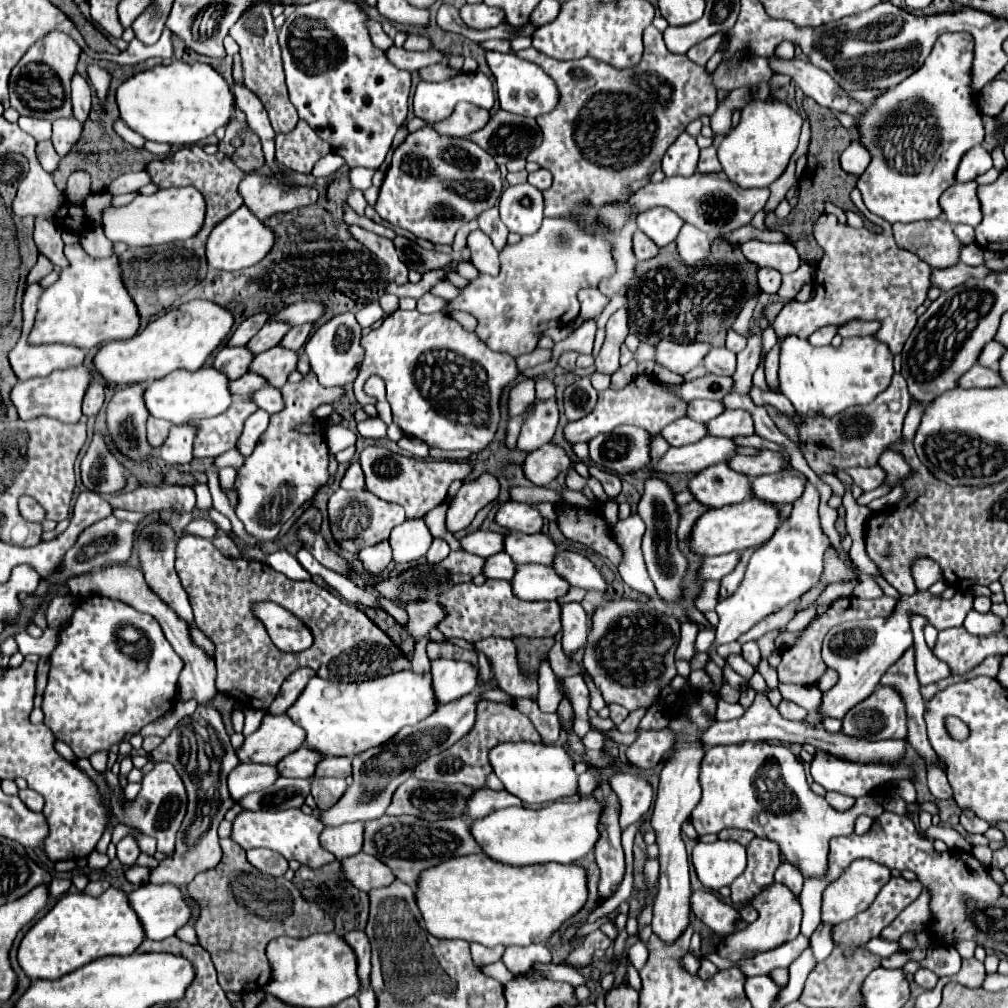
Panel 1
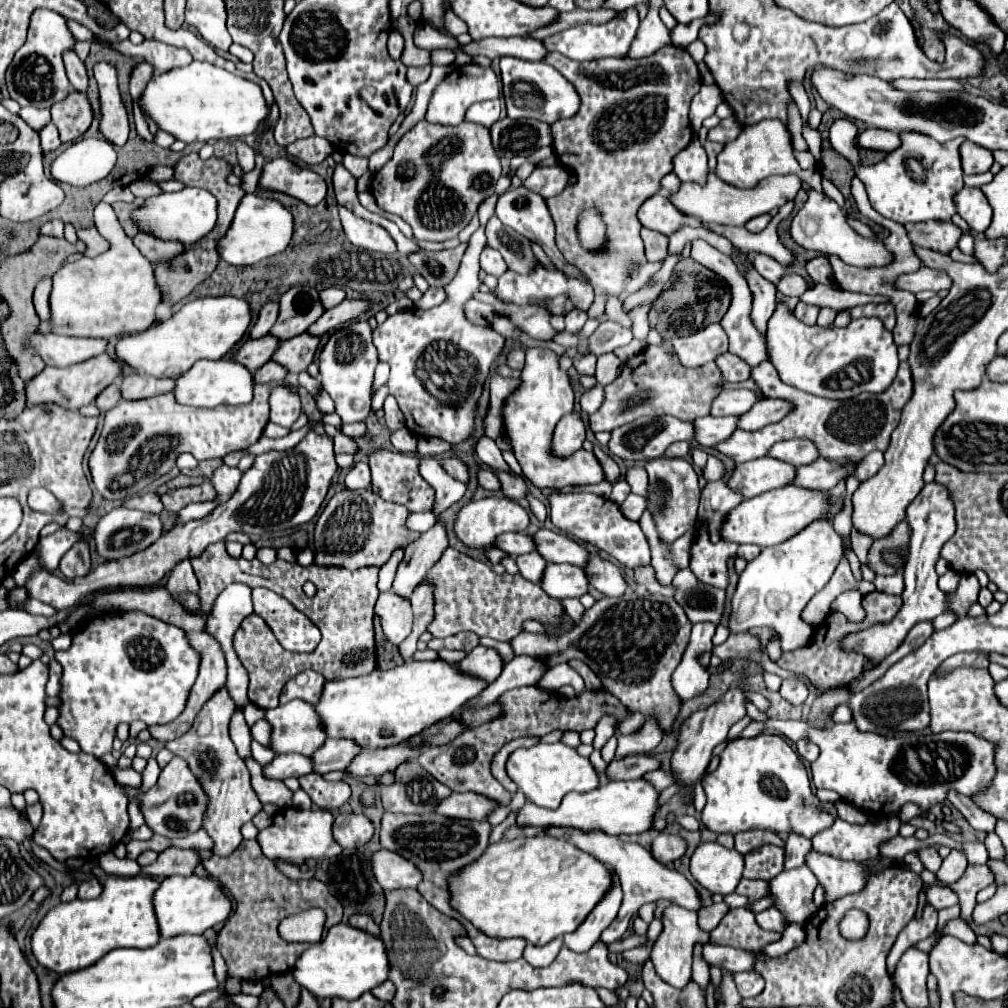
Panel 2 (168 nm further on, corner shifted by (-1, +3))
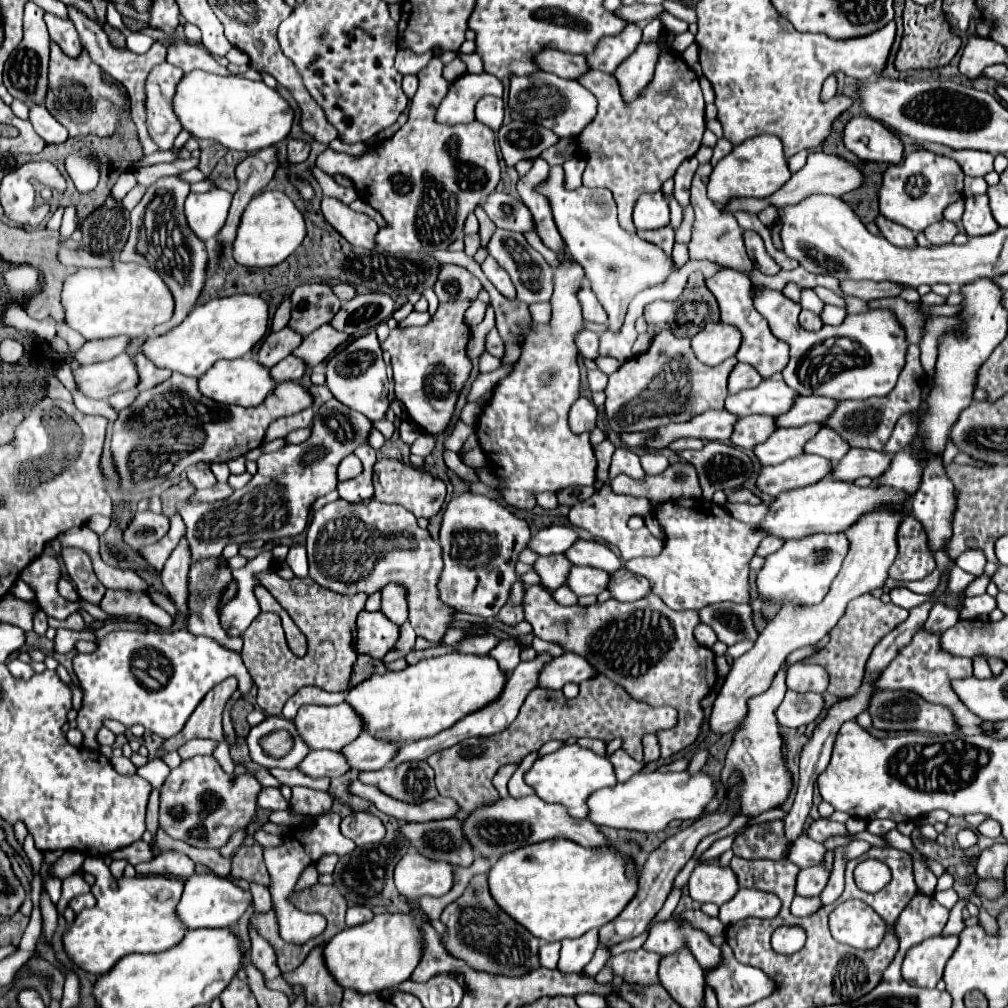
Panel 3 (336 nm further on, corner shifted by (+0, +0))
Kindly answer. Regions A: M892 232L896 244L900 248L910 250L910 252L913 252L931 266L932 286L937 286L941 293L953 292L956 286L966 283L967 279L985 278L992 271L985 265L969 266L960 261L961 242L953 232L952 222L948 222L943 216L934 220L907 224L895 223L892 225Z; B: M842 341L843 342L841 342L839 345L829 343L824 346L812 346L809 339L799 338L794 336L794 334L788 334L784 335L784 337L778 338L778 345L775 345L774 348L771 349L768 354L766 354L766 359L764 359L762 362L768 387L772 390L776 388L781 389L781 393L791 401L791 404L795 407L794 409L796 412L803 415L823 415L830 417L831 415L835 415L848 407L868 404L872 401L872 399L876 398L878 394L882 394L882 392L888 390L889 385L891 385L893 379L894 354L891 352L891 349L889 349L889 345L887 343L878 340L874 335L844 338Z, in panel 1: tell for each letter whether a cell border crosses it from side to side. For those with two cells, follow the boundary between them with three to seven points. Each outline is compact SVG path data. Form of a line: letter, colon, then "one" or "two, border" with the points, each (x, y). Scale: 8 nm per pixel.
A: two, border (960, 261), (953, 265), (932, 269)
B: two, border (779, 344), (778, 366), (777, 387)

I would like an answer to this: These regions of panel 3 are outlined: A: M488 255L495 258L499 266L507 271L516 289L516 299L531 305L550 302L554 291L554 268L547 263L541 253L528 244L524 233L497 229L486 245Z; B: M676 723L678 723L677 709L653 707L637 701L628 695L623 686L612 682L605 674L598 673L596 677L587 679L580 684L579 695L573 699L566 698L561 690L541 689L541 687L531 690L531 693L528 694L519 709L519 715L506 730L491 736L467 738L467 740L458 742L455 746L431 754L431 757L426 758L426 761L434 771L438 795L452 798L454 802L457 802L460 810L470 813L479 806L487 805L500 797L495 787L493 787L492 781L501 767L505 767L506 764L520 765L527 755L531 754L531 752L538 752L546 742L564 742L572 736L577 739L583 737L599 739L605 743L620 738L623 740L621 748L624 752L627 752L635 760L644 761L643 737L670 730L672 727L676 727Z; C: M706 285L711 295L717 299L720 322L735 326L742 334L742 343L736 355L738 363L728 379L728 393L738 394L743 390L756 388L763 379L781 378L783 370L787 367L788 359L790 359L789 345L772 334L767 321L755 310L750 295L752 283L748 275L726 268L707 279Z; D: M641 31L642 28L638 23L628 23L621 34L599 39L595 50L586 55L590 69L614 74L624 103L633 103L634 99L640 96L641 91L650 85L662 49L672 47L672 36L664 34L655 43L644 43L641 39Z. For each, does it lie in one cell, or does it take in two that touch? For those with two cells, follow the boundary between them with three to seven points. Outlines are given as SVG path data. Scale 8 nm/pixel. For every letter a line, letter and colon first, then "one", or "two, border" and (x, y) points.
A: one
B: one
C: two, border (738, 362), (748, 363), (763, 378)
D: two, border (642, 41), (617, 67), (614, 73)

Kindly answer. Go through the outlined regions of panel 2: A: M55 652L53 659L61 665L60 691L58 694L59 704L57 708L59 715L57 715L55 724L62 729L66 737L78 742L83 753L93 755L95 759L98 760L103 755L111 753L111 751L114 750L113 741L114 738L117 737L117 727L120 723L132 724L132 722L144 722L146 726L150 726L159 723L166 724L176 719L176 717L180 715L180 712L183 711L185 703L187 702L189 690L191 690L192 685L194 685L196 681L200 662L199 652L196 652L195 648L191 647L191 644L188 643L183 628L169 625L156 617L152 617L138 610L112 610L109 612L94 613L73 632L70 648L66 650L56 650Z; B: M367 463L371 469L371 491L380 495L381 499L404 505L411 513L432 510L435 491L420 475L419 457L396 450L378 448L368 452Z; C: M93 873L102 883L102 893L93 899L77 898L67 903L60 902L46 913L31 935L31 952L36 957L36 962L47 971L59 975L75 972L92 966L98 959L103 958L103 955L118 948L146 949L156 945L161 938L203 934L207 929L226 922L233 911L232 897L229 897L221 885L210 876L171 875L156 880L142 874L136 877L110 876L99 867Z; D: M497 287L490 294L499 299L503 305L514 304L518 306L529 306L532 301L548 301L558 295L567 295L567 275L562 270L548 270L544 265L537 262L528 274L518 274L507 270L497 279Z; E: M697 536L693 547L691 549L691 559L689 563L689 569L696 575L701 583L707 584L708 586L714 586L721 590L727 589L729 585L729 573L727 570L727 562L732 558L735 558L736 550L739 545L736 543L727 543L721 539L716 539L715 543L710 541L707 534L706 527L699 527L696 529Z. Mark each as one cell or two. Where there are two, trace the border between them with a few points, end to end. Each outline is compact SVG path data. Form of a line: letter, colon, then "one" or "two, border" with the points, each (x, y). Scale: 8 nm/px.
A: one
B: one
C: two, border (159, 880), (159, 885), (153, 892), (151, 903), (160, 938)
D: one
E: one

